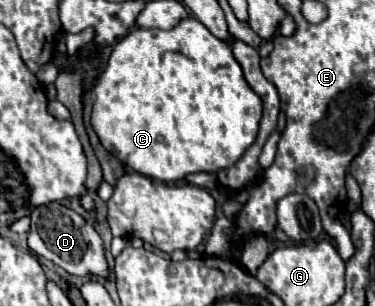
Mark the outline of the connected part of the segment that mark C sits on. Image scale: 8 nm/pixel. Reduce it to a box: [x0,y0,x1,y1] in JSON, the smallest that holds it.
[91,17,261,183]

